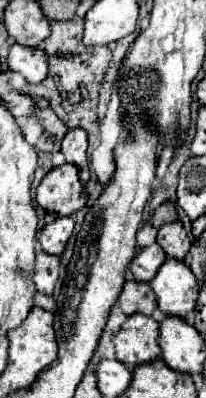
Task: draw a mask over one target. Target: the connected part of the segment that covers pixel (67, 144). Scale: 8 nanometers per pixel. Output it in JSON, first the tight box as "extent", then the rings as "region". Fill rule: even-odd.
{"extent":[62,128,90,184],"region":[[[82,128],[66,132],[66,136],[62,140],[62,154],[66,156],[66,162],[70,162],[78,168],[78,176],[80,176],[82,184],[86,184],[90,180],[86,148],[88,148],[88,138]]]}

